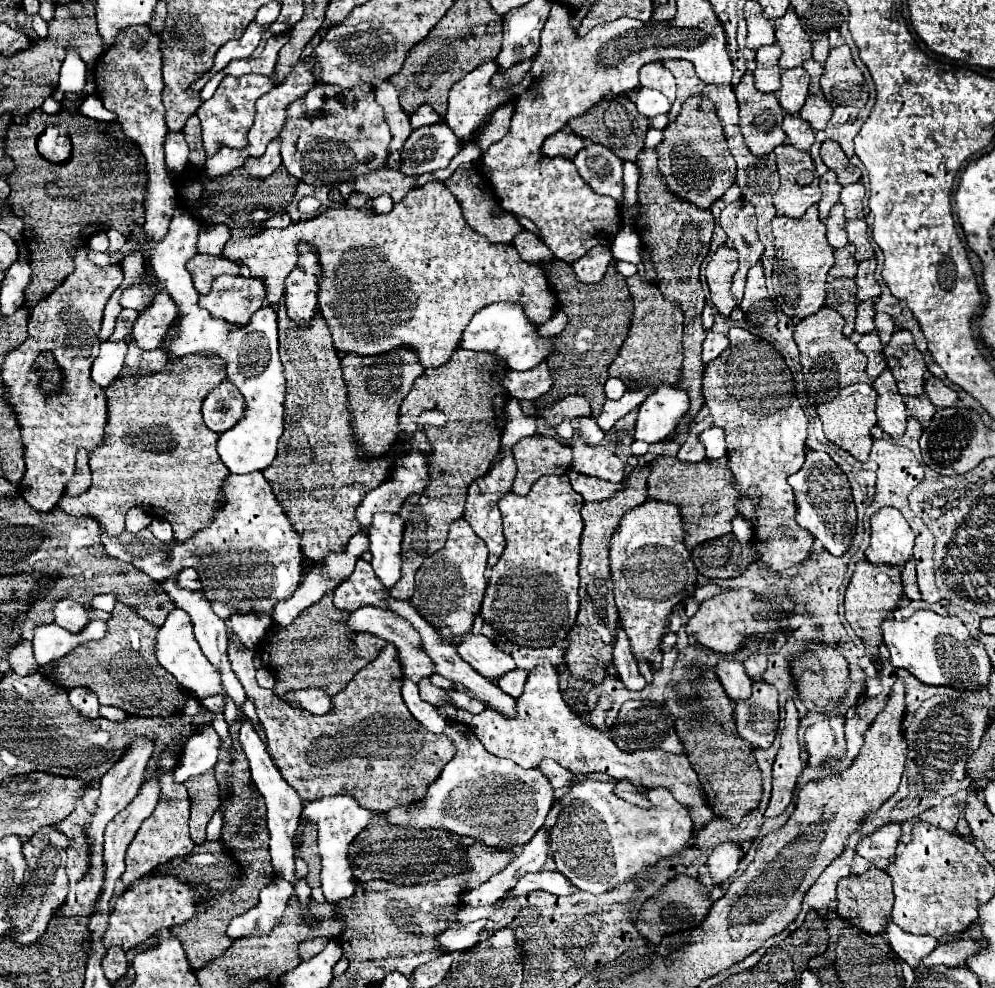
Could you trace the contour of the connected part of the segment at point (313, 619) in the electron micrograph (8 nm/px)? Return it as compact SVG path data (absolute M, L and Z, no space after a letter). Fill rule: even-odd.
M329 590L319 602L303 610L289 626L271 624L269 632L261 638L255 650L269 654L267 668L275 676L277 696L289 690L303 690L313 686L341 692L361 668L365 668L381 654L387 642L373 634L355 634L347 628L347 616L349 614L333 606L333 590Z

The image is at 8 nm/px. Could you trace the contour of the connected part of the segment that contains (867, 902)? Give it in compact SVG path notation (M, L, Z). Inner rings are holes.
M869 868L861 876L847 876L837 886L837 914L865 934L885 932L889 914L891 914L891 906L893 906L891 876L879 868Z

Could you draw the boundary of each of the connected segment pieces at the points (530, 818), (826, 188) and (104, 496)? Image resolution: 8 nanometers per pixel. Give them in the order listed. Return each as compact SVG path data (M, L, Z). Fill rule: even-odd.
M403 680L401 686L403 700L409 708L409 712L429 730L429 732L445 732L449 738L455 740L457 744L457 754L449 762L453 762L455 776L457 776L457 786L463 792L495 792L497 794L497 822L499 822L499 848L521 848L527 844L535 832L543 826L547 812L551 810L555 802L553 786L547 780L547 776L539 768L525 770L511 760L501 760L493 754L489 754L483 744L477 740L477 736L469 730L467 724L455 722L455 720L445 720L439 716L437 708L433 704L427 704L419 696L417 684L411 680Z
M829 170L827 174L821 176L821 192L823 192L823 198L819 202L819 218L825 222L829 208L839 202L839 192L841 192L841 186L837 182L837 174L833 170Z
M199 352L179 360L169 360L159 372L133 370L113 380L113 384L105 388L107 424L103 444L89 452L89 466L93 474L91 486L77 498L63 494L57 506L61 506L61 510L71 516L91 516L101 520L107 532L113 532L115 536L125 530L125 514L133 506L143 508L153 518L157 516L167 520L173 526L173 536L179 542L185 542L199 530L207 528L221 506L223 484L229 476L229 470L219 460L215 450L219 436L205 426L201 404L205 396L225 378L225 360L211 352Z

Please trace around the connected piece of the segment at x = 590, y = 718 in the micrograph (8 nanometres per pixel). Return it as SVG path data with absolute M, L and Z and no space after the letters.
M603 696L593 712L585 712L585 714L581 714L579 718L581 718L583 722L589 722L589 724L597 726L597 730L601 730L601 732L607 732L607 726L605 726L605 712L607 712L609 706L611 706L611 700L609 700L607 696Z

